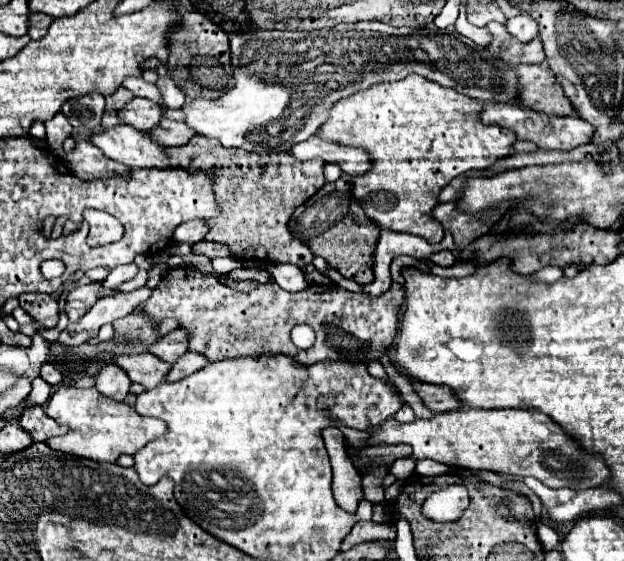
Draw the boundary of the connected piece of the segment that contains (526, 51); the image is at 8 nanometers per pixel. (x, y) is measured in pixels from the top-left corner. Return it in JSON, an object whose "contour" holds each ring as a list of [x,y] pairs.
{"contour":[[[489,22],[487,30],[493,34],[493,42],[489,46],[489,52],[497,56],[499,60],[507,62],[509,66],[519,64],[541,64],[545,60],[543,44],[539,38],[521,44],[517,38],[509,36],[505,26],[499,22]]]}

